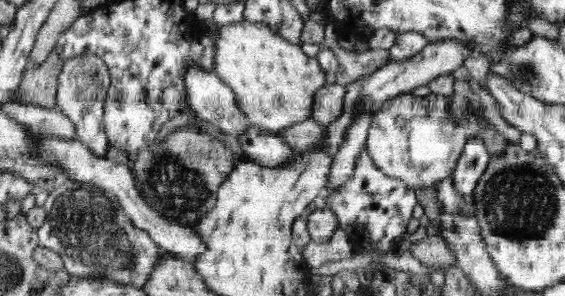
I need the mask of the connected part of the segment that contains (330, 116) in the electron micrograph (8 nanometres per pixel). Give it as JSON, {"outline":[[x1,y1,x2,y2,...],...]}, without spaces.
{"outline":[[338,82,326,85,314,96,312,119,328,125,336,122,344,114,348,87]]}

